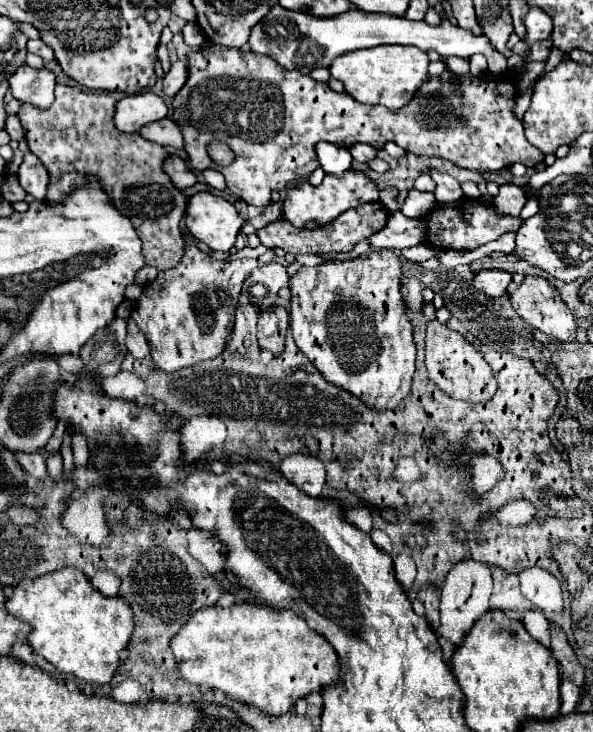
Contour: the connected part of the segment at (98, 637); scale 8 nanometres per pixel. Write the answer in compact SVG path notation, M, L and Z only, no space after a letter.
M64 567L60 571L46 573L36 579L24 579L14 587L14 595L6 601L8 613L32 625L32 633L28 637L32 649L48 659L62 673L74 675L88 683L108 685L120 667L120 653L128 647L128 639L132 637L132 607L122 597L104 597L96 591L90 579L74 567Z

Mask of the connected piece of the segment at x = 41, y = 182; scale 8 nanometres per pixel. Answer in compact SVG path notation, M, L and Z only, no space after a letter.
M24 153L24 161L20 165L18 179L26 193L30 193L36 199L46 199L46 187L48 187L50 177L44 165L40 163L40 159L36 159L36 155Z

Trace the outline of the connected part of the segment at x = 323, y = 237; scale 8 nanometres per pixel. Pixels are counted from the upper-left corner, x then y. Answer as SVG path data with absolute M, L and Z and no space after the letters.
M364 203L356 209L348 209L342 215L338 215L332 223L318 227L314 231L308 229L298 229L288 221L278 221L272 225L266 225L264 229L258 229L256 235L262 245L266 247L280 247L292 255L298 253L340 253L340 251L350 251L358 241L368 239L370 235L378 233L386 221L388 221L388 209L382 203Z

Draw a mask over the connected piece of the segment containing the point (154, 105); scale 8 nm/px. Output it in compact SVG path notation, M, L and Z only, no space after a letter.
M152 91L136 93L116 103L114 123L124 133L136 133L140 127L168 117L168 107L160 95Z

